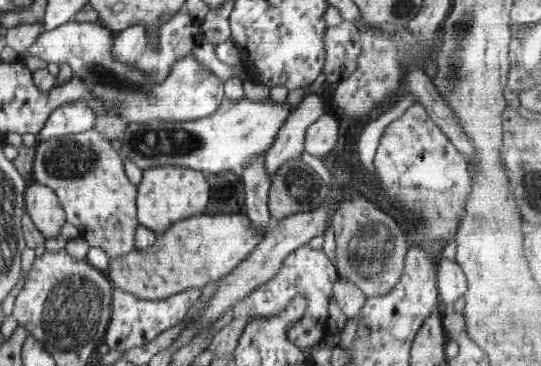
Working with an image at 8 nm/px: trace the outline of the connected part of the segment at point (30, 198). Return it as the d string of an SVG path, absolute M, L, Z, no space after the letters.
M40 184L26 189L25 212L46 240L58 237L62 225L67 222L57 194Z

